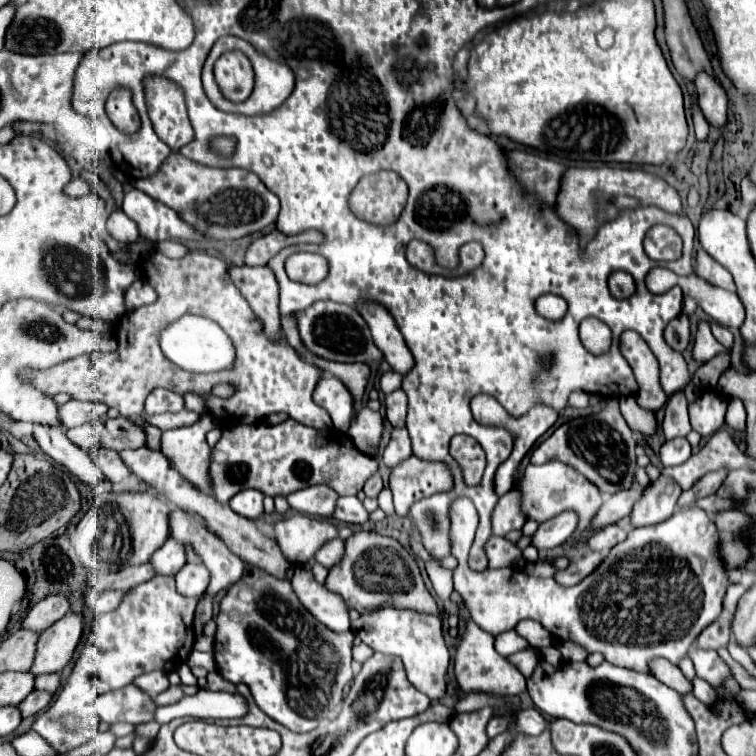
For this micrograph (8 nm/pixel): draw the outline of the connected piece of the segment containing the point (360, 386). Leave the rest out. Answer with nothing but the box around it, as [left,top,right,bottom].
[313,356,369,410]

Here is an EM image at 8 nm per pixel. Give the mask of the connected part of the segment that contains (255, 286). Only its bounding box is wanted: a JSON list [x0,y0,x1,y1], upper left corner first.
[231,266,281,336]

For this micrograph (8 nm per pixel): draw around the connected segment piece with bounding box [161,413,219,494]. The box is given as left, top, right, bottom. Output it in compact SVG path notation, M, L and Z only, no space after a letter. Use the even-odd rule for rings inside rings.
M209 413L204 414L193 426L163 430L161 434L161 452L173 462L173 466L183 474L183 478L199 488L201 492L211 494L209 488L209 444L205 434L213 428L219 428L217 420Z

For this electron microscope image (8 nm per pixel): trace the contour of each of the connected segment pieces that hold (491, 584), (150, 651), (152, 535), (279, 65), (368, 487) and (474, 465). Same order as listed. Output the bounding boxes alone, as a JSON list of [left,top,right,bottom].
[[451,498,727,672],[33,576,197,754],[77,492,171,570],[203,36,295,116],[363,470,383,498],[451,436,485,484]]

